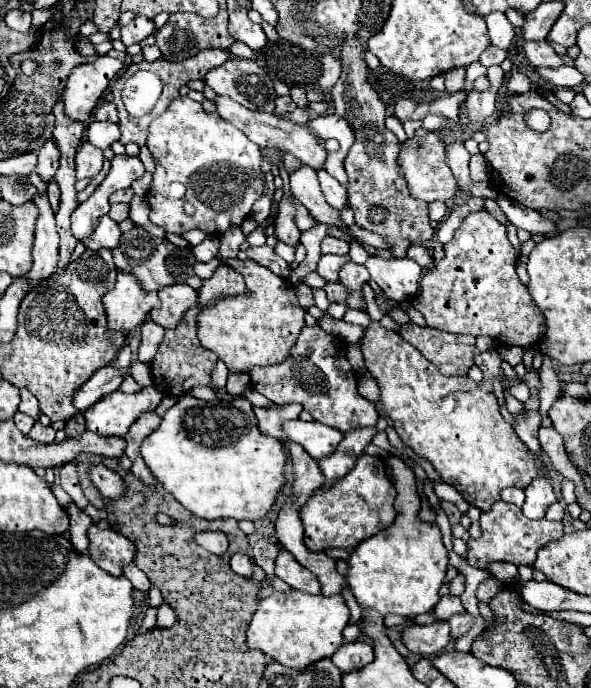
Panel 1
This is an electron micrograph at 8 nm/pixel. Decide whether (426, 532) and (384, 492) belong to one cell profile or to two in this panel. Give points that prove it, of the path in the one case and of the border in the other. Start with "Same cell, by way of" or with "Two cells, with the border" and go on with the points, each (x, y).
Two cells, with the border (359, 544), (372, 537), (372, 535), (390, 527), (397, 517), (394, 505), (397, 491), (391, 480), (386, 460)

